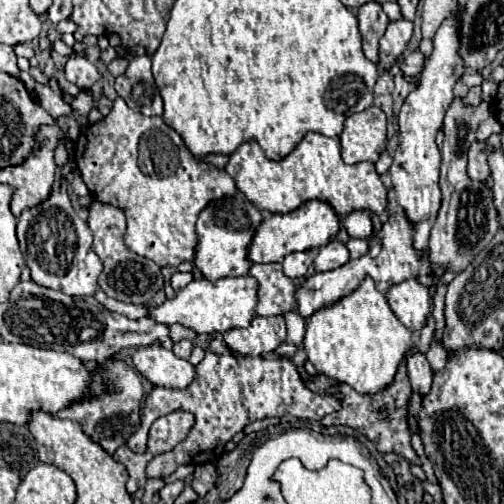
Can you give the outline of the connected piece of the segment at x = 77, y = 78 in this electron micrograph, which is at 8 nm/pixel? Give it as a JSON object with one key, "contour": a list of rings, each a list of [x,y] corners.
{"contour":[[[74,55],[66,61],[66,79],[70,83],[74,83],[78,89],[84,89],[84,87],[92,87],[98,79],[100,79],[100,73],[96,69],[94,63],[90,63],[86,57],[80,57],[80,55]]]}

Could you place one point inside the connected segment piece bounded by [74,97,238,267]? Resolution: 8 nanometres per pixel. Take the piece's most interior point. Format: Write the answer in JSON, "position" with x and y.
{"position":[140,165]}

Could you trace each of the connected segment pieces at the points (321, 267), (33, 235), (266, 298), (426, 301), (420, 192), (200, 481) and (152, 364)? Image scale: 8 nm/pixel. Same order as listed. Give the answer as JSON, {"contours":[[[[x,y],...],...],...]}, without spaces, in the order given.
{"contours":[[[[332,239],[326,247],[320,247],[318,257],[314,259],[314,269],[316,271],[330,271],[336,267],[342,267],[350,259],[348,249],[344,243]]],[[[54,187],[42,203],[24,209],[18,217],[16,233],[20,253],[32,273],[34,283],[66,295],[94,295],[98,289],[96,279],[102,271],[102,263],[92,249],[92,231],[72,209],[66,187]]],[[[264,263],[252,265],[250,275],[260,283],[260,299],[256,313],[258,315],[286,315],[296,309],[294,299],[294,281],[284,275],[282,263]]],[[[406,279],[404,283],[394,285],[386,297],[394,315],[406,325],[406,329],[418,331],[426,327],[432,305],[428,289],[422,287],[418,279]]],[[[450,15],[440,29],[434,35],[434,51],[428,57],[424,71],[420,73],[420,83],[418,87],[406,97],[400,115],[398,115],[398,125],[400,125],[400,135],[398,135],[398,147],[394,151],[394,163],[388,169],[392,177],[392,189],[396,193],[398,203],[406,211],[408,219],[414,223],[414,247],[428,251],[428,235],[432,229],[432,223],[436,221],[436,213],[440,209],[440,187],[438,187],[438,177],[440,177],[440,149],[436,145],[436,133],[442,127],[444,111],[448,109],[448,103],[454,99],[454,85],[458,77],[464,73],[464,65],[460,63],[458,47],[460,47],[460,23],[454,15]]],[[[212,463],[196,465],[192,489],[198,493],[198,497],[204,497],[214,487],[214,483],[216,483],[216,465]]],[[[140,347],[132,355],[134,367],[154,385],[168,389],[186,389],[196,375],[196,367],[176,357],[172,351],[164,347]]]]}

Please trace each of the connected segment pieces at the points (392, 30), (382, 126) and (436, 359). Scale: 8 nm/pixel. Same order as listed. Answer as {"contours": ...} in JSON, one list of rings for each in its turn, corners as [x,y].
{"contours":[[[[400,19],[400,21],[390,23],[384,37],[380,39],[382,49],[380,49],[378,65],[386,71],[392,69],[400,61],[400,55],[404,53],[404,49],[408,47],[410,37],[412,37],[412,23],[410,21]]],[[[368,107],[362,113],[354,113],[344,121],[340,135],[344,163],[370,161],[376,163],[386,149],[386,115],[380,107]]],[[[442,341],[432,343],[432,345],[430,345],[430,351],[426,353],[426,357],[428,357],[428,361],[430,361],[432,371],[442,371],[444,365],[446,365],[446,361],[448,361],[448,353],[444,351]]]]}

